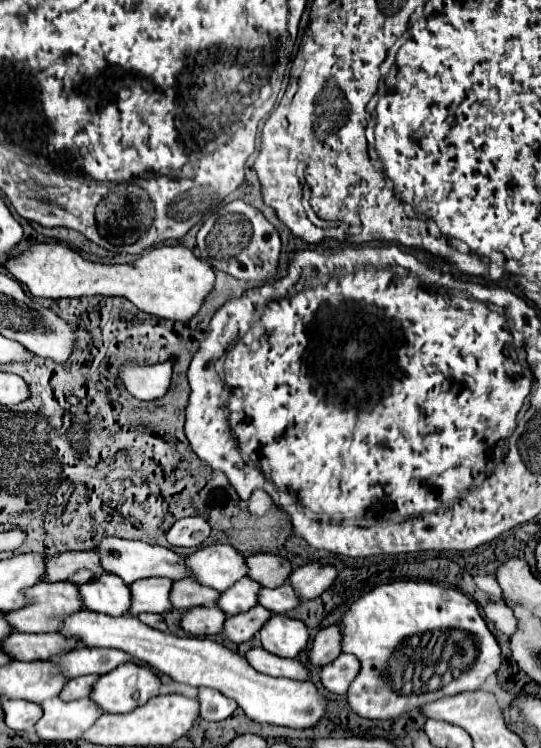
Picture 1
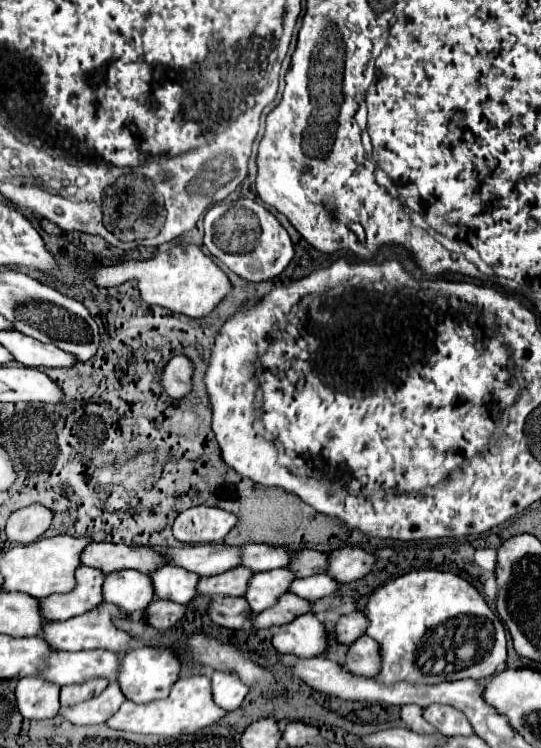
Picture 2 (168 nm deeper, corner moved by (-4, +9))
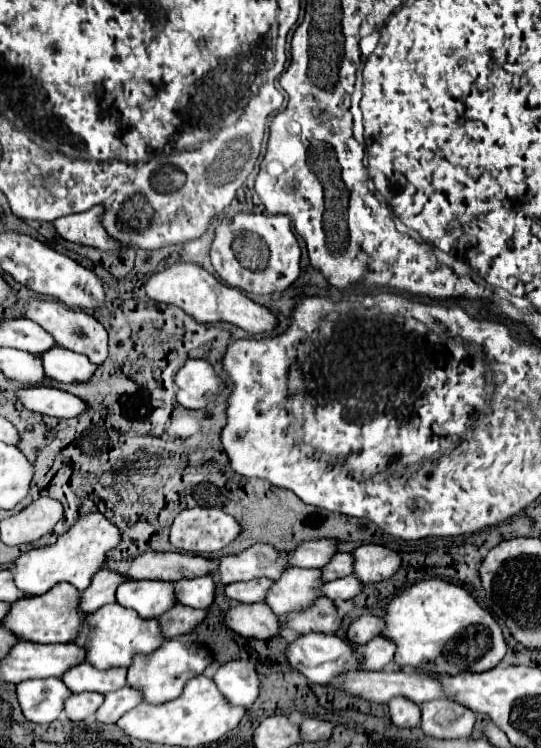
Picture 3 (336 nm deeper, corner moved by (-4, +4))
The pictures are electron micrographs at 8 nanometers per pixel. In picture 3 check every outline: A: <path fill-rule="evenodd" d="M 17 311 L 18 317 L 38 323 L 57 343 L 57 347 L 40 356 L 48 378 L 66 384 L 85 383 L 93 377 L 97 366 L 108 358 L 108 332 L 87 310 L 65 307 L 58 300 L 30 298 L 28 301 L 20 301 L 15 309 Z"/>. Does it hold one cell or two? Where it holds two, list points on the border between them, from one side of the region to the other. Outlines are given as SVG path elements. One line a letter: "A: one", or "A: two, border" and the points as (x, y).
A: two, border (57, 346), (80, 352), (97, 365)

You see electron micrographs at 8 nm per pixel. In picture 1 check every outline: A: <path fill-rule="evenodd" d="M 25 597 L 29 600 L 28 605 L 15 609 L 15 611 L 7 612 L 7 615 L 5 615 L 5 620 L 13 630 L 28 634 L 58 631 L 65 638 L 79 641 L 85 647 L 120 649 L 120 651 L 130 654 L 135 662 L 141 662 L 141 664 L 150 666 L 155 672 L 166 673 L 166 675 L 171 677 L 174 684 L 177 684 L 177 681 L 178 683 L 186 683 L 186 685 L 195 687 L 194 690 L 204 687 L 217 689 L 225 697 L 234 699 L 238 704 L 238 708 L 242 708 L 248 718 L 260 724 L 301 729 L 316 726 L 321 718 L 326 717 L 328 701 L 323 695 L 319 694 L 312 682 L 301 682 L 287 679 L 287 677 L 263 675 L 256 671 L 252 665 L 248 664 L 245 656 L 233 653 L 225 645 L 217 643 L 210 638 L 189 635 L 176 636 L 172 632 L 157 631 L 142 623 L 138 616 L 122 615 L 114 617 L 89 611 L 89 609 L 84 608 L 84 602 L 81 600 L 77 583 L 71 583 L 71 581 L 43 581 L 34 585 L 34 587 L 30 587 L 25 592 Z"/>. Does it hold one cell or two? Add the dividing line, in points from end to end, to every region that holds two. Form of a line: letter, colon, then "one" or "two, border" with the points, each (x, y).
A: two, border (84, 608), (74, 611), (66, 617), (61, 622), (58, 630)

